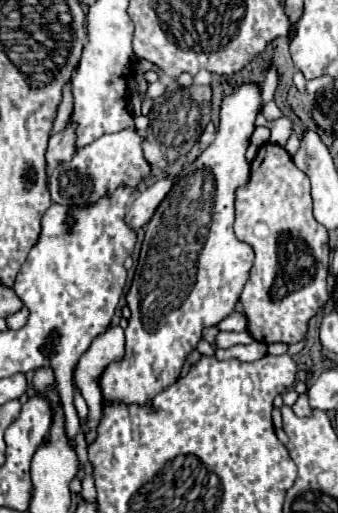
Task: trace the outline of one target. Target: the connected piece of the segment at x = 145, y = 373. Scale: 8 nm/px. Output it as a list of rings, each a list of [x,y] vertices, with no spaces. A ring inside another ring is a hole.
[[[245,82],[233,94],[223,98],[219,110],[217,138],[193,164],[189,164],[177,176],[173,190],[161,202],[155,216],[147,224],[135,278],[131,290],[127,292],[127,304],[131,308],[129,326],[125,330],[127,352],[121,362],[111,364],[101,376],[105,400],[125,404],[149,404],[157,392],[163,392],[167,386],[177,382],[183,360],[191,350],[195,350],[197,342],[201,340],[201,330],[207,326],[215,326],[217,322],[235,312],[235,304],[239,302],[237,296],[241,294],[241,288],[249,278],[253,250],[247,244],[241,244],[241,240],[237,240],[233,232],[233,196],[241,184],[249,182],[249,162],[245,160],[245,150],[255,130],[255,118],[259,110],[261,86],[255,82]]]

